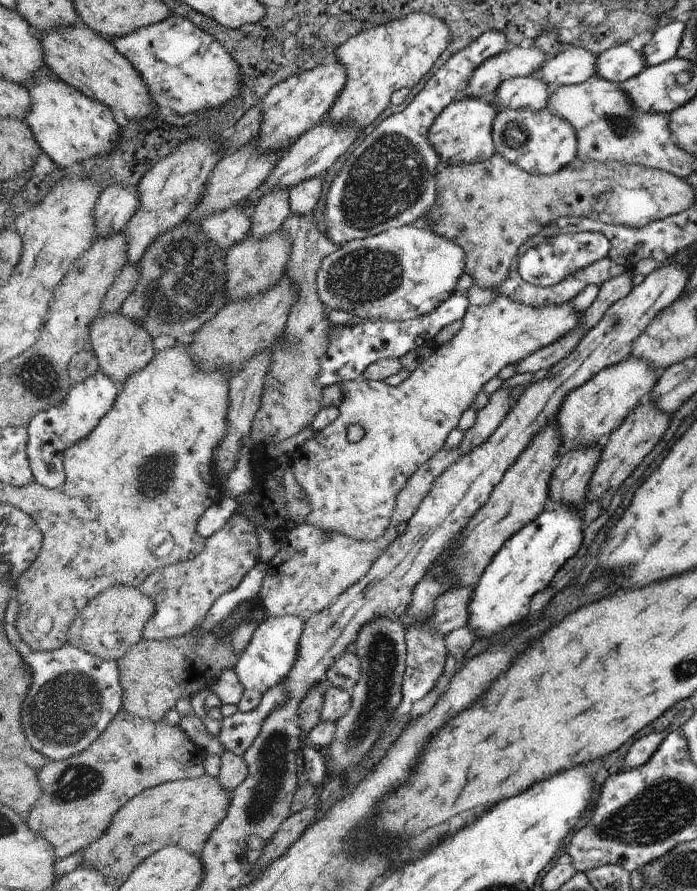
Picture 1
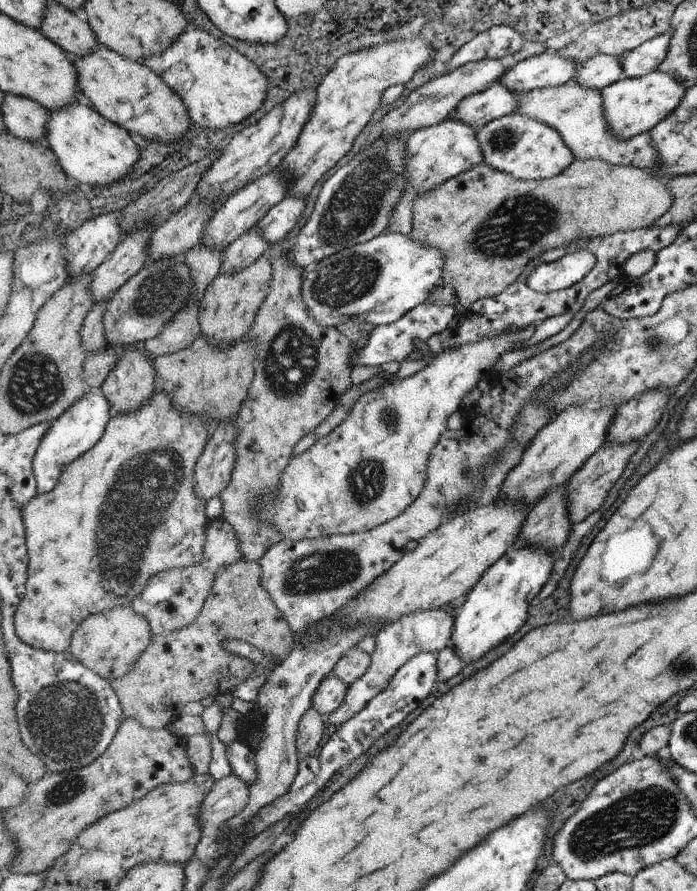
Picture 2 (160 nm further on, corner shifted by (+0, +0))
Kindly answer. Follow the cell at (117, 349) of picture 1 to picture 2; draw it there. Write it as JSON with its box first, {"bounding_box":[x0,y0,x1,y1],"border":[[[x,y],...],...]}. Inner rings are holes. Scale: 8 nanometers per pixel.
{"bounding_box":[103,351,157,416],"border":[[[117,351],[121,361],[103,386],[113,404],[114,416],[138,411],[153,397],[157,385],[152,358],[142,352]]]}

